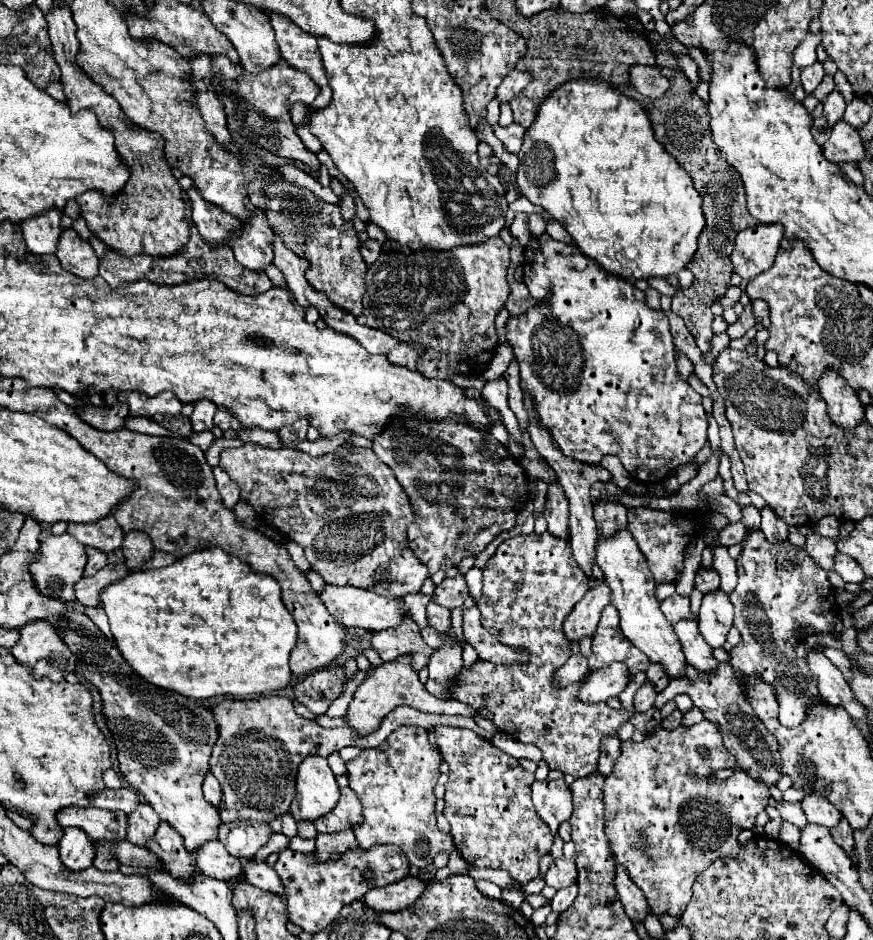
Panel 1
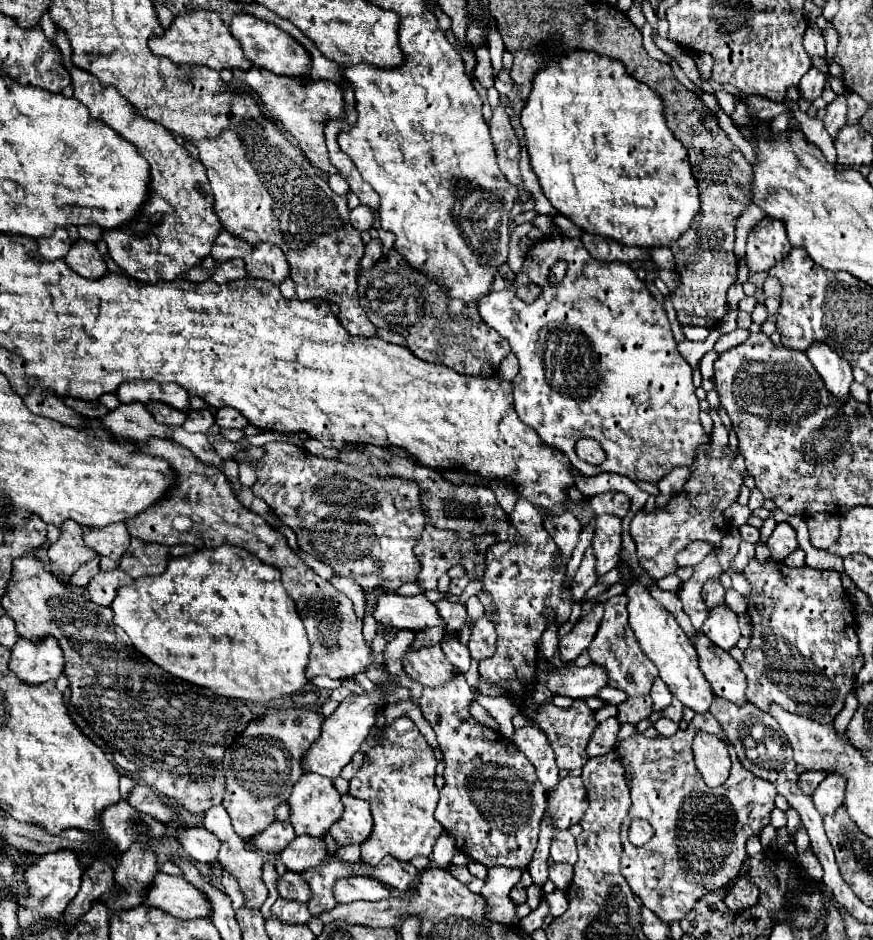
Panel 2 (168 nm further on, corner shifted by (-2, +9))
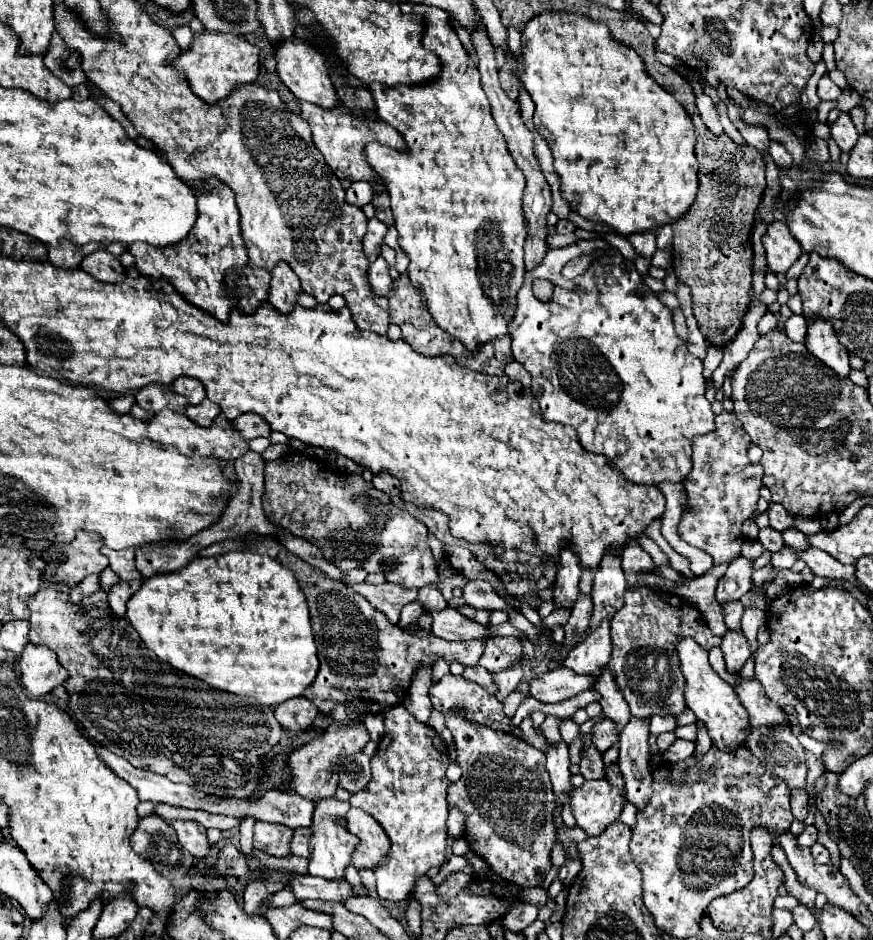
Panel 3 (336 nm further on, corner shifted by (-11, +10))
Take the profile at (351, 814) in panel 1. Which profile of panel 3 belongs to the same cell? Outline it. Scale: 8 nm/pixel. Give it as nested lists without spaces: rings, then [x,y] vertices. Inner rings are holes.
[[[350,808],[346,818],[348,830],[360,838],[356,850],[352,852],[352,864],[356,868],[378,866],[390,850],[390,840],[384,834],[384,828],[380,826],[380,822],[376,822],[376,818],[368,816],[360,808]]]

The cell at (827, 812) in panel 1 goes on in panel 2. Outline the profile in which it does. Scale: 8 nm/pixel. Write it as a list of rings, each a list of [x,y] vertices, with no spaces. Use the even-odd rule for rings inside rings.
[[[829,773],[827,779],[819,783],[819,787],[813,791],[811,797],[821,815],[835,813],[837,807],[843,805],[845,785],[847,785],[847,779],[843,779],[843,775],[839,773]]]

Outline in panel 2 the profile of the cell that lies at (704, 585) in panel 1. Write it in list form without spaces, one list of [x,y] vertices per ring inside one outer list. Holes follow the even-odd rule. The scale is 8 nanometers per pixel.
[[[707,581],[703,587],[703,601],[707,605],[707,609],[713,609],[717,605],[725,603],[725,589],[721,587],[719,581]]]

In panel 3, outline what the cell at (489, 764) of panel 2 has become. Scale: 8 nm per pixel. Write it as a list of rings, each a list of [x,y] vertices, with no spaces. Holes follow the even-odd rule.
[[[452,708],[444,712],[446,728],[454,736],[456,752],[458,752],[458,766],[462,768],[462,778],[458,782],[452,782],[448,786],[448,804],[456,806],[464,814],[464,840],[468,842],[470,850],[484,858],[492,870],[496,870],[502,878],[524,886],[540,886],[550,872],[550,850],[556,836],[554,826],[554,796],[548,772],[544,768],[546,758],[540,750],[524,742],[522,738],[516,738],[514,734],[490,730],[488,726],[482,726],[474,720],[470,720],[462,708]]]

